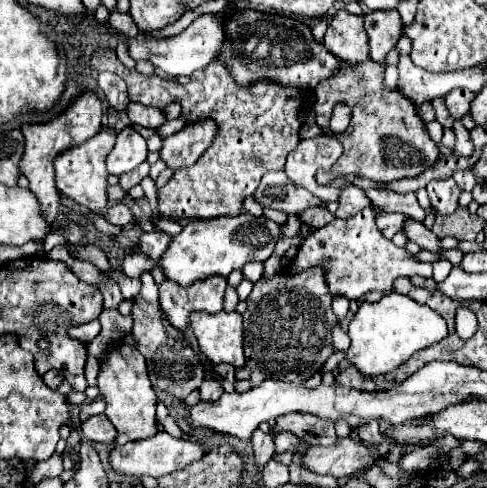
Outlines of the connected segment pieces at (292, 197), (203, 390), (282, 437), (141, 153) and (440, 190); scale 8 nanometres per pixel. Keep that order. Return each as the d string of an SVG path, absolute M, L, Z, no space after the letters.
M284 170L266 172L262 176L262 182L254 194L254 198L262 206L272 206L274 210L280 210L284 214L298 214L308 206L320 204L316 196L312 196L308 190L296 186Z
M204 380L202 386L200 386L200 396L202 396L202 400L214 402L214 400L218 400L218 398L222 396L222 392L224 392L224 388L222 388L218 382L214 382L214 380Z
M278 432L278 436L274 436L274 446L276 452L294 452L298 446L298 438L290 432Z
M126 126L118 136L112 152L106 156L106 168L110 174L122 176L146 160L146 140L132 128Z
M446 178L446 180L432 180L428 186L428 196L432 206L436 208L436 212L440 214L452 214L458 208L458 196L460 196L460 188L456 186L454 178Z

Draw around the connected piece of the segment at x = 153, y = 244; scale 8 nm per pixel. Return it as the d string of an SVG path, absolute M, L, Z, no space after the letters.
M150 232L150 234L142 234L138 248L142 248L142 252L146 252L146 256L150 256L150 260L160 260L162 252L170 246L172 236L166 232Z

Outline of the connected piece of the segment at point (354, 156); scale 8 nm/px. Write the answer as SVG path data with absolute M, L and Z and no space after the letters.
M366 60L354 68L344 66L334 78L324 80L314 88L316 90L314 114L316 124L322 128L322 132L332 132L330 118L332 110L338 104L344 104L352 110L352 120L348 128L342 134L336 134L336 138L344 146L344 154L334 164L334 170L317 171L316 180L320 185L325 186L340 175L350 174L358 174L362 178L378 182L394 182L400 178L414 178L438 162L440 148L428 136L428 128L416 114L414 104L408 102L408 98L402 96L398 90L394 92L384 90L382 78L384 78L384 66Z

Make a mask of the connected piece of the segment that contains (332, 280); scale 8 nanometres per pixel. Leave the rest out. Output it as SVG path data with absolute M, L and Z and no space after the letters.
M364 208L362 212L358 212L358 216L352 216L348 220L334 218L324 228L318 228L300 246L290 270L302 272L312 266L324 266L328 270L326 282L330 292L342 294L348 300L360 300L362 294L372 290L390 292L392 282L400 276L432 278L432 264L416 262L412 254L394 246L392 240L384 238L374 224L374 214L374 208Z

